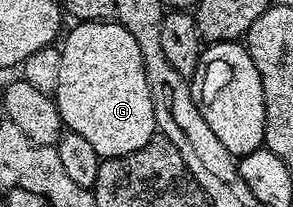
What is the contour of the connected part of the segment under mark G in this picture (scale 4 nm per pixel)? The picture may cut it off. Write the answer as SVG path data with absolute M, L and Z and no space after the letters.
M80 21L75 26L68 36L63 36L64 43L62 39L58 89L54 96L65 128L82 133L82 137L94 145L94 153L106 159L129 155L131 151L142 149L142 145L146 145L146 141L150 141L157 130L150 85L146 81L144 58L138 49L138 41L134 41L132 34L117 23Z

